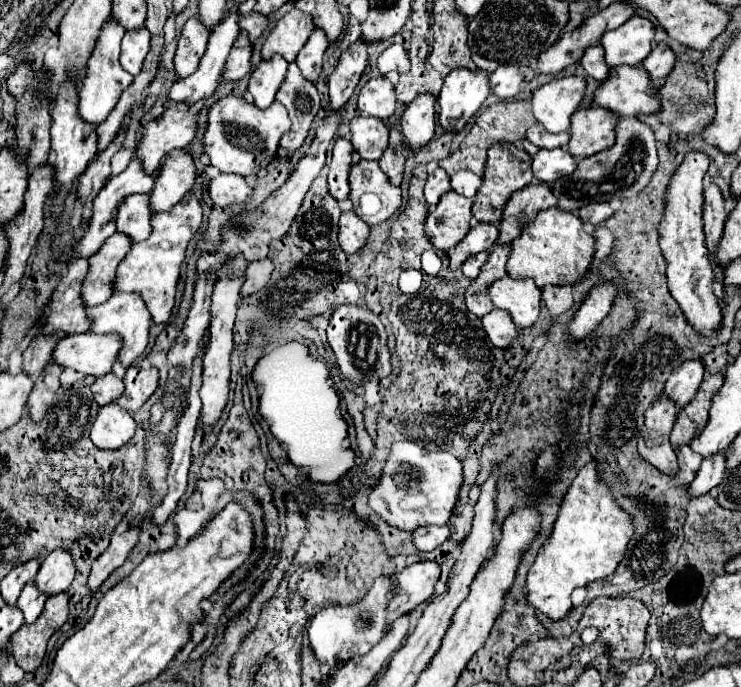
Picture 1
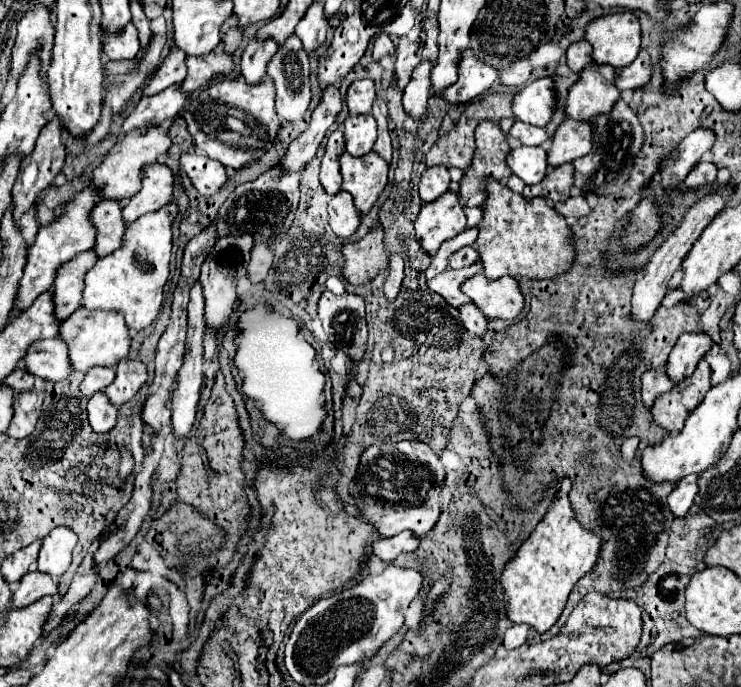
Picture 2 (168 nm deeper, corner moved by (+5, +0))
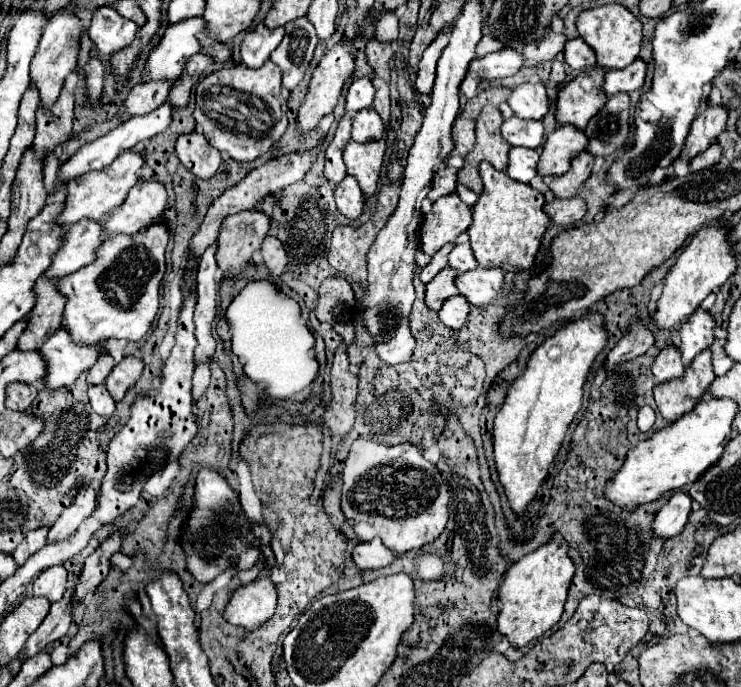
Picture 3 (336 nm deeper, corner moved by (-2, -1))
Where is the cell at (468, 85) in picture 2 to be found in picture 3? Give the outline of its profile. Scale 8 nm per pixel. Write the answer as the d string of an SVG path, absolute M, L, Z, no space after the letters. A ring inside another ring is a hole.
M503 48L499 52L487 54L481 60L471 62L471 70L487 80L513 76L521 66L523 66L523 54L517 52L515 48Z

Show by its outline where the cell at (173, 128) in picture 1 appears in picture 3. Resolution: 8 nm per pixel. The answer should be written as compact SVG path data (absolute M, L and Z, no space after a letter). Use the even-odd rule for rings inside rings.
M127 150L111 166L107 166L99 172L91 172L91 176L81 176L79 180L71 180L71 184L67 184L65 206L63 206L61 214L55 218L55 224L67 226L67 224L75 224L83 218L103 222L111 214L113 208L123 204L123 200L127 198L127 192L137 184L137 170L143 164L145 164L145 160L141 158L139 152Z

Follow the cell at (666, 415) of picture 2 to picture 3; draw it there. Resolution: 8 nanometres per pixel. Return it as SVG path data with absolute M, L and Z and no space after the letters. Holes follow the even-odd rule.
M705 348L695 356L695 360L685 368L685 374L653 388L655 402L663 420L675 422L679 416L691 412L691 406L697 406L697 398L709 388L715 380L711 366L711 350Z

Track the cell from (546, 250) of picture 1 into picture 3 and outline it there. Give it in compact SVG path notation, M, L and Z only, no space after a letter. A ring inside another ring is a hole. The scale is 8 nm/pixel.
M489 162L479 164L479 174L483 180L483 192L479 194L477 204L471 206L473 224L467 230L475 260L483 268L501 268L503 264L521 270L533 268L541 236L551 224L545 212L541 212L545 204L543 194L529 184L511 180L505 172L495 170Z

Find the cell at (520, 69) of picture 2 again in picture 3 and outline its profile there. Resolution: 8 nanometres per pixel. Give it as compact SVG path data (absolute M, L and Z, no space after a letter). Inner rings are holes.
M547 28L543 34L543 40L535 40L523 48L523 56L527 60L547 62L547 60L553 60L559 52L563 52L565 42L567 42L565 34L555 34L551 28Z

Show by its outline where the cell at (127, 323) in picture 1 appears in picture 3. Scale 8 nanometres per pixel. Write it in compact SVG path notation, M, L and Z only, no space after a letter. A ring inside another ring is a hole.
M57 330L39 348L41 358L47 364L43 386L47 390L59 390L71 386L81 372L89 370L91 364L103 354L103 342L99 344L71 344L67 332Z

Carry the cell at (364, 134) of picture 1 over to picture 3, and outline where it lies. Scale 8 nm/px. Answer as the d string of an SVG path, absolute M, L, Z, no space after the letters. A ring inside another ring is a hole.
M365 108L363 112L355 114L353 130L351 130L353 140L359 140L359 142L379 140L383 138L383 132L385 132L385 124L381 116L375 112L375 108Z

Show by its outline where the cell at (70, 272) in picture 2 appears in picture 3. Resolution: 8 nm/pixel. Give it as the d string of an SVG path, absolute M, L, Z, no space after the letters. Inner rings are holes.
M39 278L35 282L35 306L29 312L27 328L17 340L17 350L37 350L51 332L59 328L59 316L63 314L63 296L57 290L59 280Z

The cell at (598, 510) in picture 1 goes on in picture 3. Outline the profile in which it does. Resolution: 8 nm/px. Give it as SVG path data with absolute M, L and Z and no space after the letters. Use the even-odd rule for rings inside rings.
M555 534L551 542L543 544L541 548L523 556L519 562L507 568L505 582L497 596L501 602L501 610L497 614L497 632L503 634L513 648L523 648L531 640L541 638L559 622L571 576L575 572L573 560L567 556L567 550L567 542L561 538L561 534Z

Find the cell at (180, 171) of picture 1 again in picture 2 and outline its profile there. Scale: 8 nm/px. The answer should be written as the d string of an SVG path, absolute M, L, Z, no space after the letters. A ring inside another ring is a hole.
M152 163L144 169L142 189L128 199L124 205L124 221L130 225L144 213L152 213L162 209L172 201L174 189L174 173L168 165Z

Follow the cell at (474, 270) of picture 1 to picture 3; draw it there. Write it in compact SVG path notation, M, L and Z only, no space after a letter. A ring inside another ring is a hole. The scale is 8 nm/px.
M469 242L455 244L455 248L449 254L449 266L455 268L457 272L467 272L467 270L475 270L477 268L477 262L475 262L475 256L471 252Z

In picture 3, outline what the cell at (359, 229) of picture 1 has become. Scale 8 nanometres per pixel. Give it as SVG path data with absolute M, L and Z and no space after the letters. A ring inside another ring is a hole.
M345 176L337 184L333 196L335 196L335 204L337 204L339 212L345 214L349 220L357 220L361 216L363 204L365 204L365 196L363 196L363 192L361 192L361 188L359 188L355 178Z

